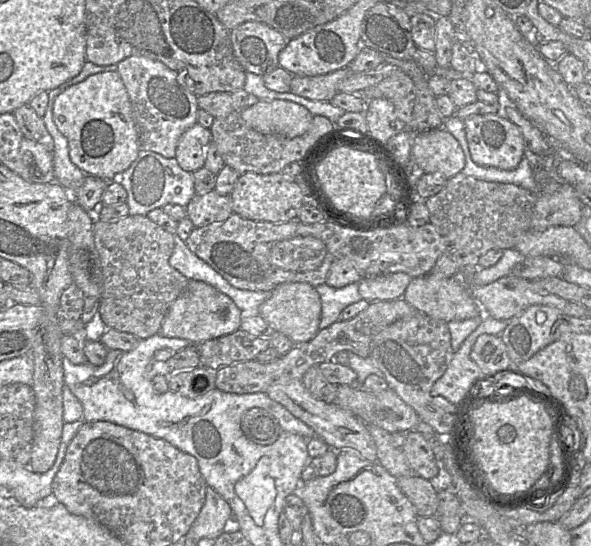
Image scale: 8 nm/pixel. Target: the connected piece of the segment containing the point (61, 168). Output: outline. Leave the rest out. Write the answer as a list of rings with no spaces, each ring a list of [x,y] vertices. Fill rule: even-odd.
[[[86,61],[81,72],[76,77],[48,91],[48,105],[42,119],[54,142],[54,182],[63,186],[69,193],[75,193],[81,187],[86,174],[71,162],[68,141],[53,122],[54,101],[58,95],[70,86],[82,82],[90,73],[96,74],[115,70],[117,70],[117,65],[97,66],[92,62]]]

